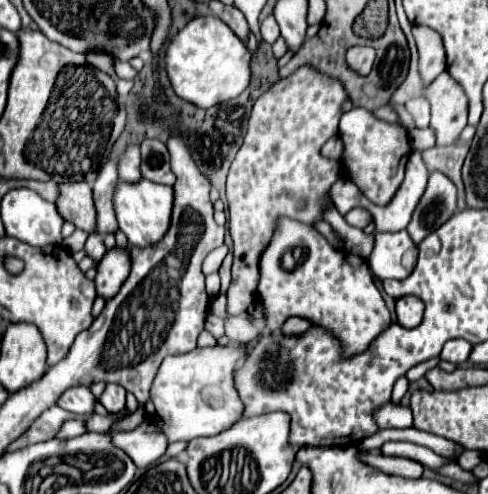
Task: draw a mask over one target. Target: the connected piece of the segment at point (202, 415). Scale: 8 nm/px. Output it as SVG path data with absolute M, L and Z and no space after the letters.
M216 344L212 348L194 348L188 354L168 356L162 360L146 410L150 418L160 420L168 442L190 442L200 436L216 436L242 420L244 404L234 388L234 372L240 368L246 356L246 344Z

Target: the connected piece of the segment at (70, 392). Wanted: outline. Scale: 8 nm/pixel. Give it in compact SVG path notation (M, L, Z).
M74 386L68 388L60 398L58 398L58 406L66 412L72 412L76 416L88 416L94 412L94 394L90 392L88 386Z

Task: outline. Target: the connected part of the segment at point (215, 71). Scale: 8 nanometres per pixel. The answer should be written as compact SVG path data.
M214 16L192 18L172 38L166 48L164 68L176 96L198 108L212 108L228 102L250 84L250 54L246 44L242 44L236 34Z

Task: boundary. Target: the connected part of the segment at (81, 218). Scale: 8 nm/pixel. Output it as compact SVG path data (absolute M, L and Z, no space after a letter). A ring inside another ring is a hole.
M88 182L60 184L58 200L54 204L58 208L58 214L66 222L72 222L84 232L96 230L96 210L92 202L92 188Z

